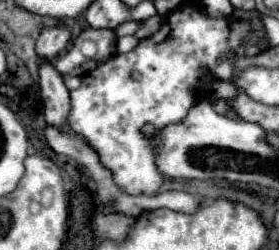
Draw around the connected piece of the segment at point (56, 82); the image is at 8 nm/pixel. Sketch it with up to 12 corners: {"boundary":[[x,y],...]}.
{"boundary":[[51,63],[39,69],[45,123],[67,127],[69,89]]}

